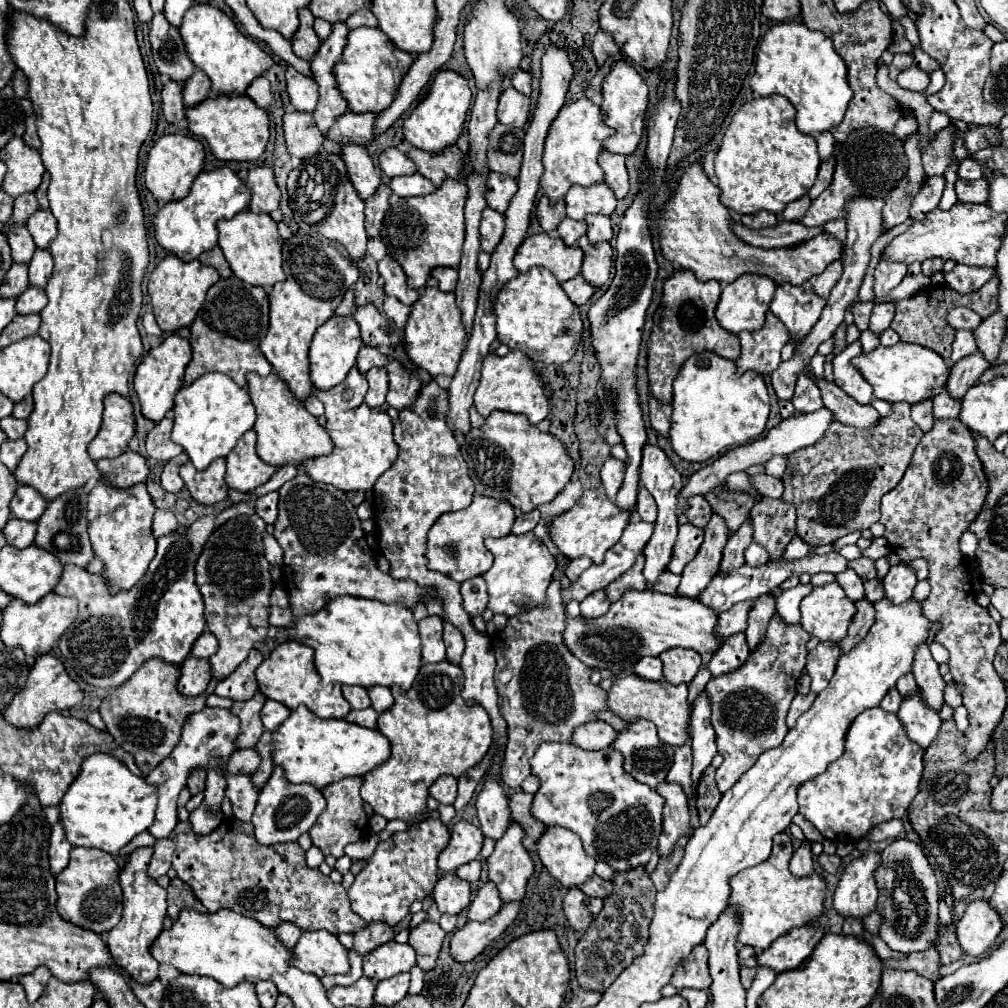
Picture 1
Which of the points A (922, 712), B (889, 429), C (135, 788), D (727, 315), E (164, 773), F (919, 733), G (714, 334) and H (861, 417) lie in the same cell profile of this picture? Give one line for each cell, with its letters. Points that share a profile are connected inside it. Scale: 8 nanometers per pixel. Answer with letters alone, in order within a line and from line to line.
A F
B
C
D
E
G
H

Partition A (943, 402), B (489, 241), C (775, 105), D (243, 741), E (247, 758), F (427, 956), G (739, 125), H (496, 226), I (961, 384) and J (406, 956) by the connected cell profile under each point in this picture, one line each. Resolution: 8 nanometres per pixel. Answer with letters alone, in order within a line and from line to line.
A
B H
C G
D
E
F
I
J

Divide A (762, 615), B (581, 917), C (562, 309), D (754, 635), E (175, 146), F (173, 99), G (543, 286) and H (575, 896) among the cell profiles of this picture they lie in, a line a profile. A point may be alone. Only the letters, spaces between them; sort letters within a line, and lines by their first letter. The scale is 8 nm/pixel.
A D
B H
C G
E
F

